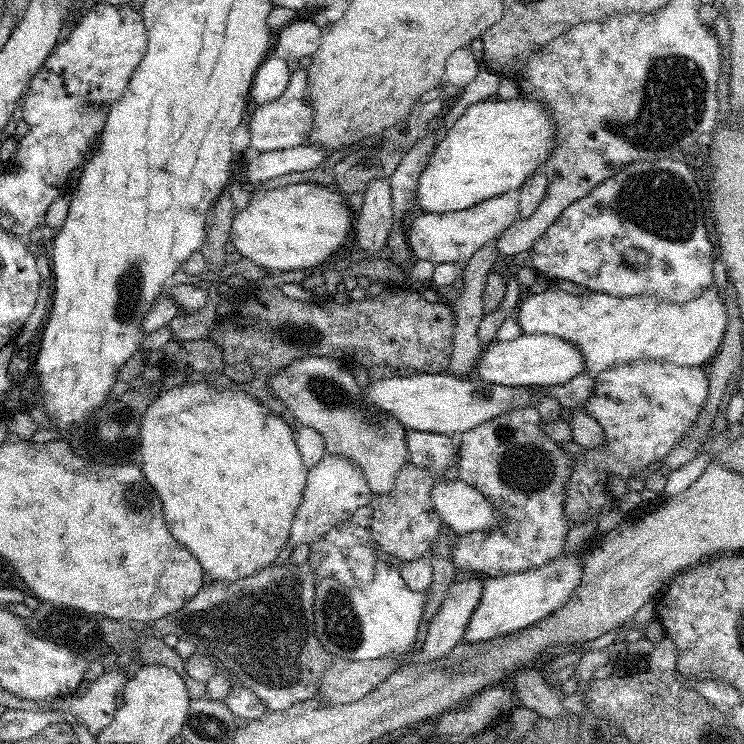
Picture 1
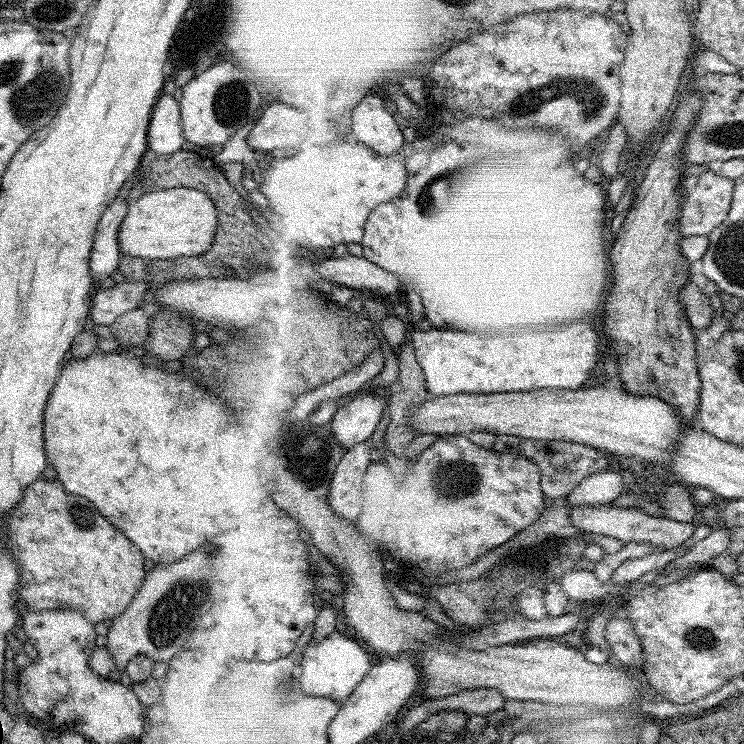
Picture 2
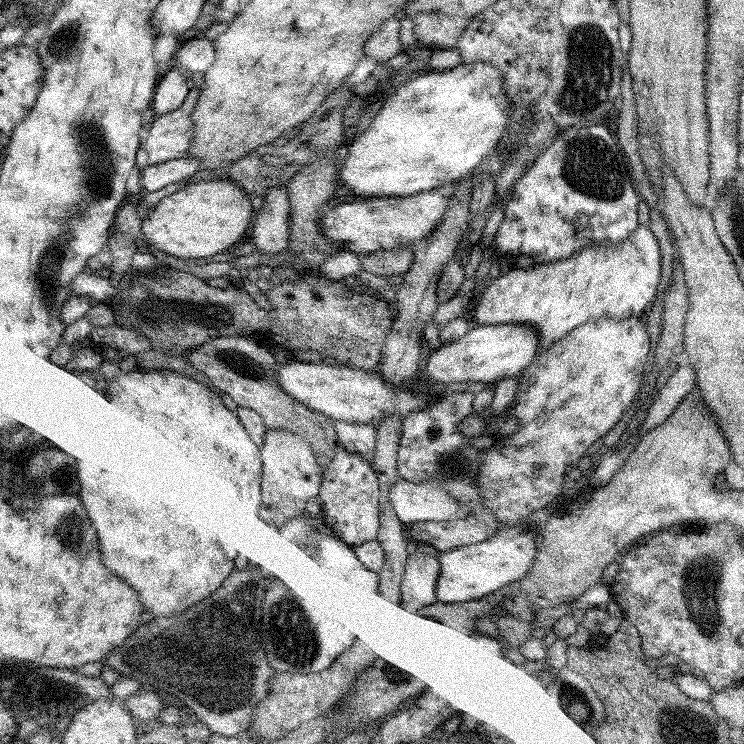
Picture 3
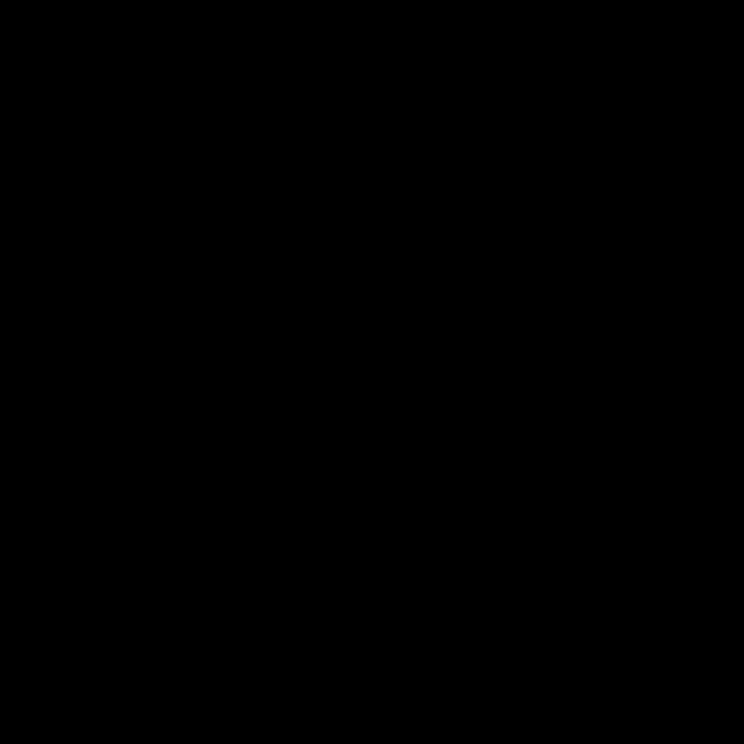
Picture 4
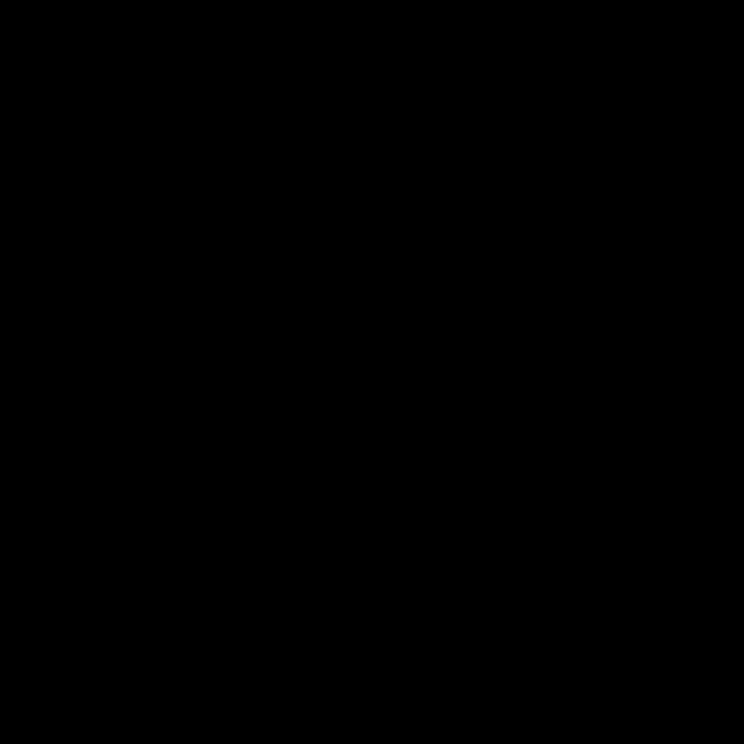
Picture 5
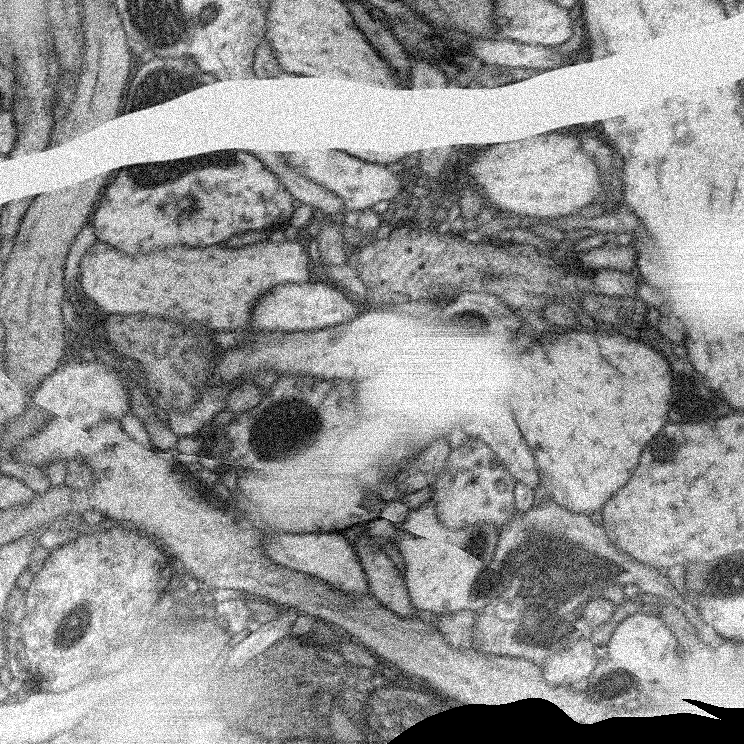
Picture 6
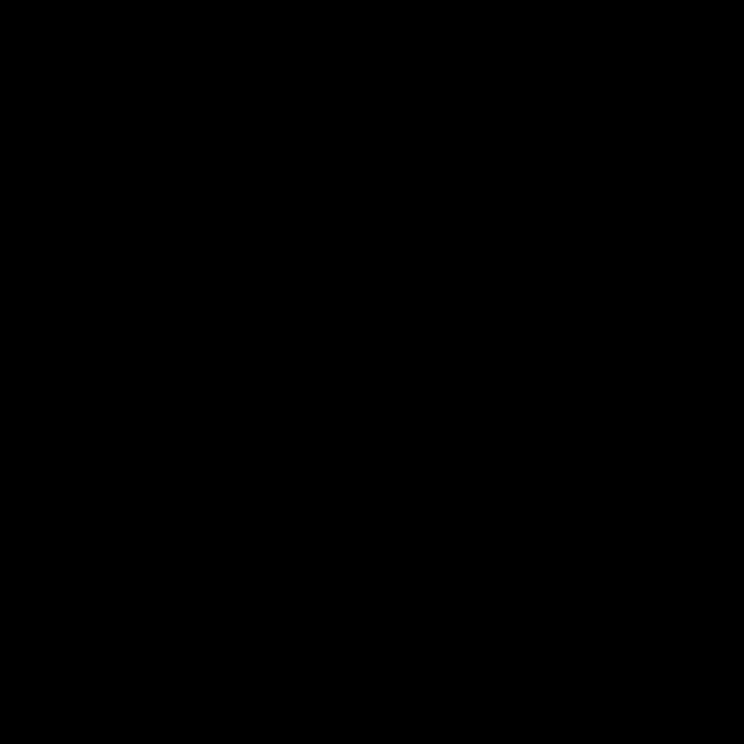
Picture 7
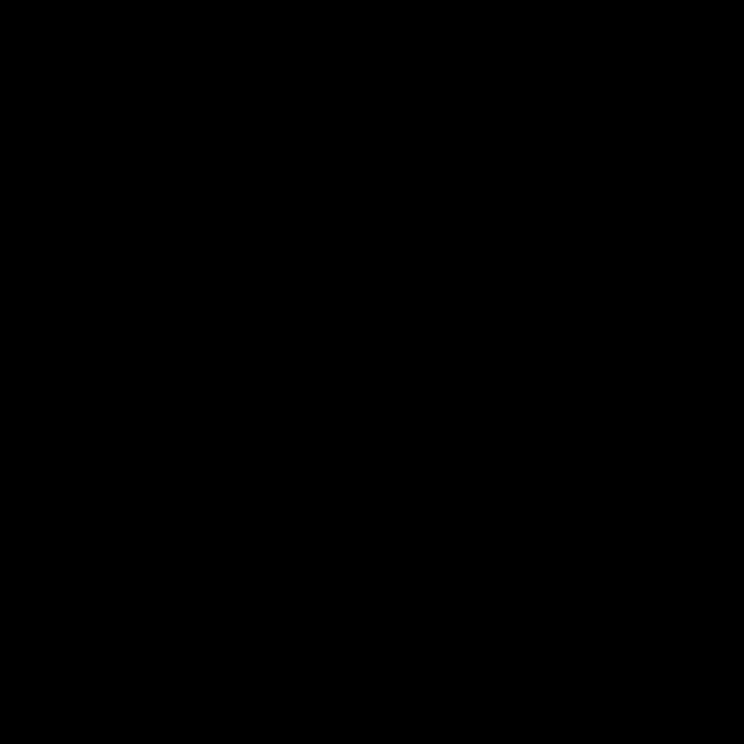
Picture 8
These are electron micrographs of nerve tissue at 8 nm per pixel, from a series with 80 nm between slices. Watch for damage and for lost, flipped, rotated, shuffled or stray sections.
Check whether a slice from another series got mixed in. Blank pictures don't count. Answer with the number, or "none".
none

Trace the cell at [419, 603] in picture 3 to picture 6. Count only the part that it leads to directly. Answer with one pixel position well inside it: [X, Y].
[388, 587]

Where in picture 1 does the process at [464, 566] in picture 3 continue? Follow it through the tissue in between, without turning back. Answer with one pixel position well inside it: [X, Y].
[507, 602]

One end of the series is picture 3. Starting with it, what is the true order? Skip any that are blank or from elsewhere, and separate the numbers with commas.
3, 1, 6, 2

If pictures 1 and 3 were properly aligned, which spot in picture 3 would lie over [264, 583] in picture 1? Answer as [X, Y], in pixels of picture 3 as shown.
[209, 606]

